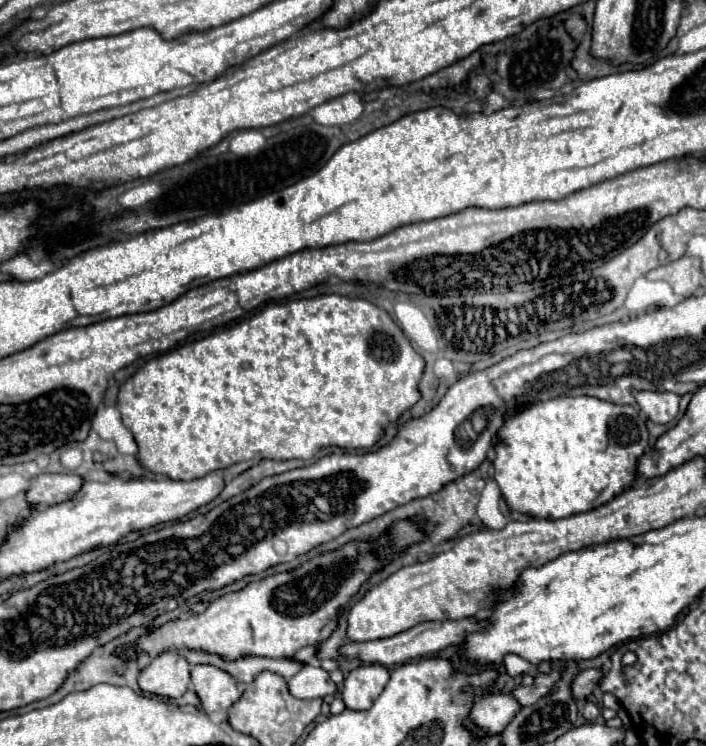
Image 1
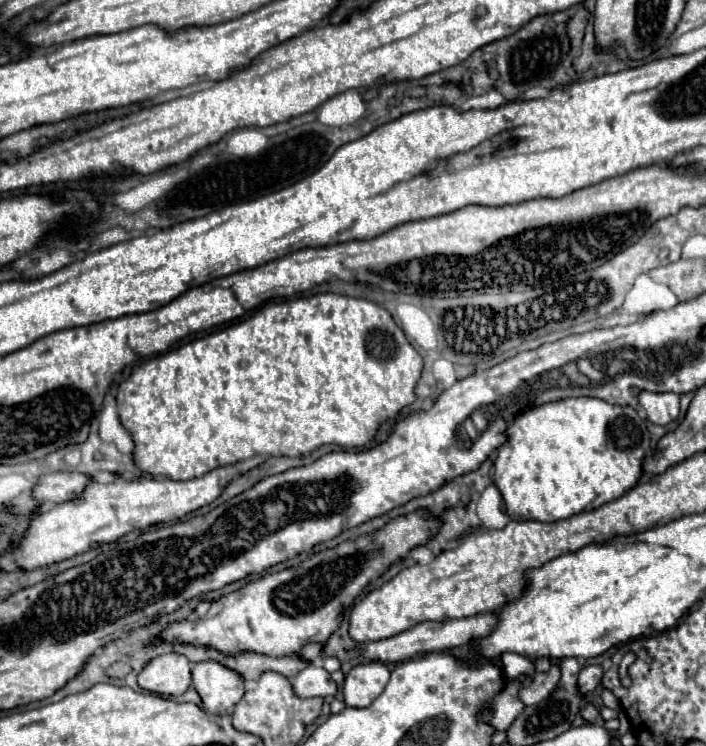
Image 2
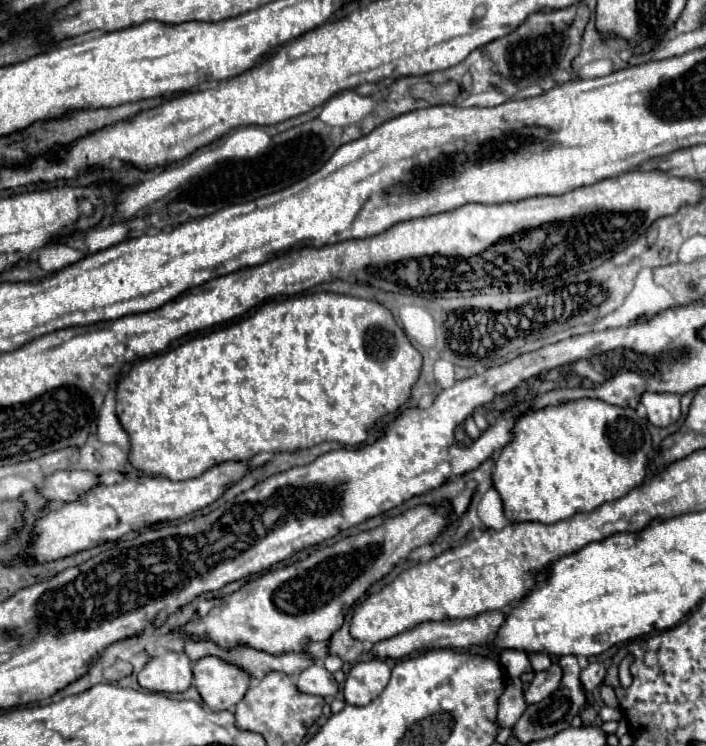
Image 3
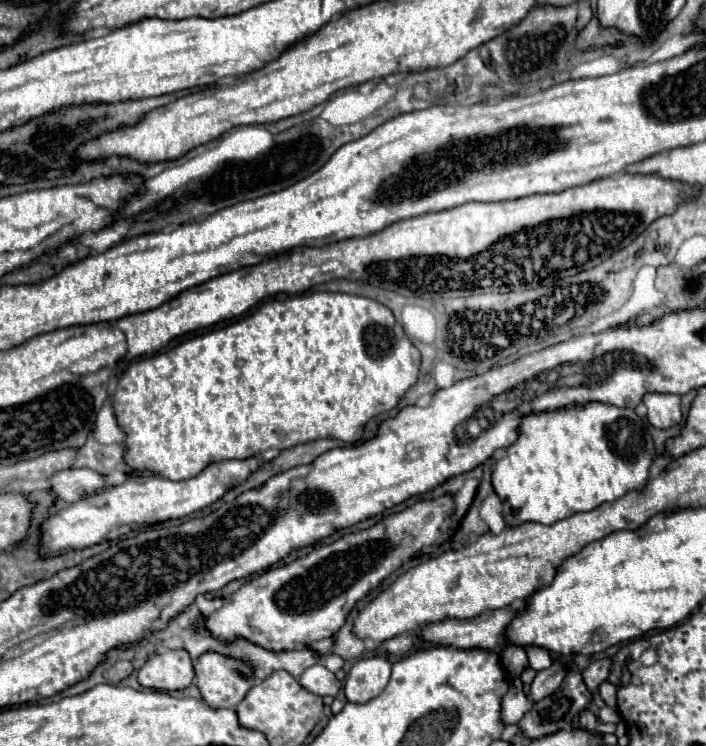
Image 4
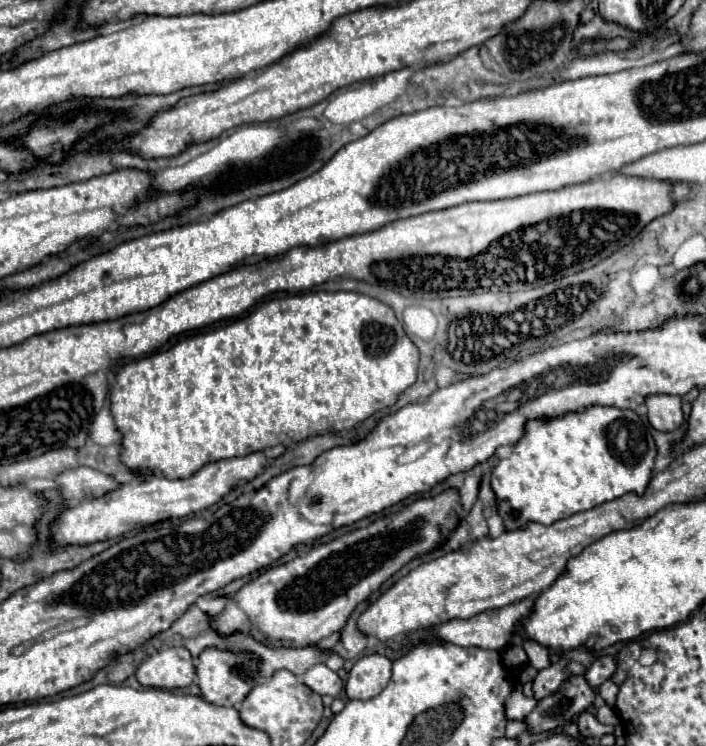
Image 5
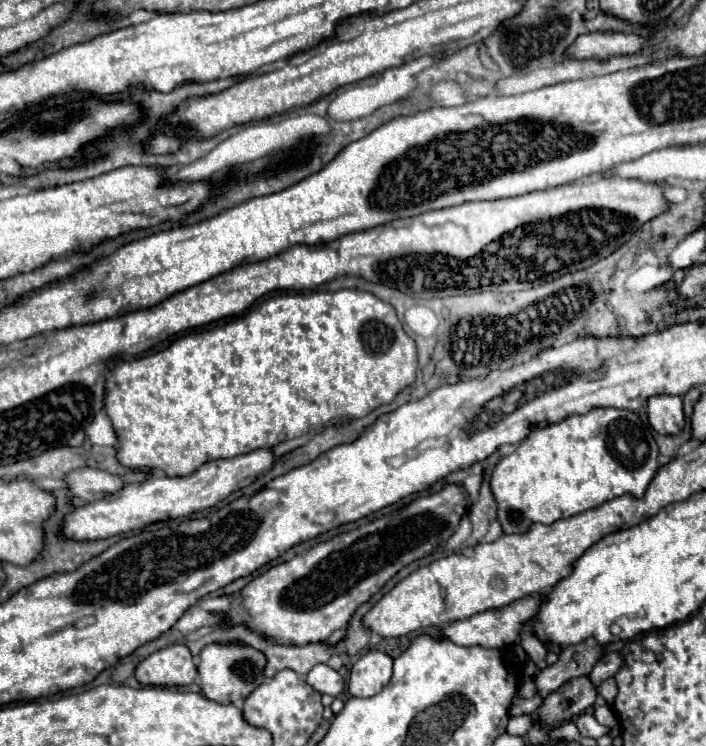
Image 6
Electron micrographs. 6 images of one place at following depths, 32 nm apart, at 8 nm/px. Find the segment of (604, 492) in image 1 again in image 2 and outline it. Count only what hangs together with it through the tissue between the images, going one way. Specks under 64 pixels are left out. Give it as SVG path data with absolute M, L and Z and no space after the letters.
M566 398L566 400L558 400L558 402L548 402L548 404L542 404L542 406L536 406L536 408L528 408L514 418L514 422L510 424L506 434L508 434L508 442L498 448L498 458L494 462L494 484L502 494L502 500L506 504L506 514L510 518L526 518L526 520L564 520L566 516L574 516L578 512L594 510L594 508L598 508L606 502L612 502L620 496L624 496L642 478L642 472L644 472L642 464L652 450L646 420L642 420L636 414L634 408L614 406L614 404L608 404L608 402L598 400L598 398Z

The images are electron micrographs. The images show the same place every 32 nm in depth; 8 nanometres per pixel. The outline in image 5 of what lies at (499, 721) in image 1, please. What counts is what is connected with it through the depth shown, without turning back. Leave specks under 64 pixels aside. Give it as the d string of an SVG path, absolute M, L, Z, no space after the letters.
M516 684L514 692L510 694L510 698L506 700L506 718L508 720L518 720L518 718L524 718L526 714L530 714L534 708L536 708L538 700L534 698L526 698L520 690L520 686Z

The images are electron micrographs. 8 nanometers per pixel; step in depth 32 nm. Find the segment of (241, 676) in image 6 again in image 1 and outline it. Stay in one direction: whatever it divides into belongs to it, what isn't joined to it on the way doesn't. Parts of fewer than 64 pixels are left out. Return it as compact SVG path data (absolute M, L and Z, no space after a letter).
M212 664L192 666L192 688L206 714L228 712L228 708L242 696L236 678Z

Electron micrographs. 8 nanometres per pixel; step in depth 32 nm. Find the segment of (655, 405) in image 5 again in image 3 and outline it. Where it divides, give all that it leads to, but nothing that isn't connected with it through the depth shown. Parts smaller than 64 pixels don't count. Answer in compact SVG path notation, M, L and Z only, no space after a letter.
M642 394L640 400L648 410L650 424L666 428L680 420L680 396L678 394Z

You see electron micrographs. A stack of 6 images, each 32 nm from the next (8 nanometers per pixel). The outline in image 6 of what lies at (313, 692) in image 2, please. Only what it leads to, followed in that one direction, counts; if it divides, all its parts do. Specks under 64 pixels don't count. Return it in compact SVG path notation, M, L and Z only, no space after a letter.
M316 664L306 674L306 682L320 694L330 694L330 696L338 696L346 688L346 680L328 664Z

